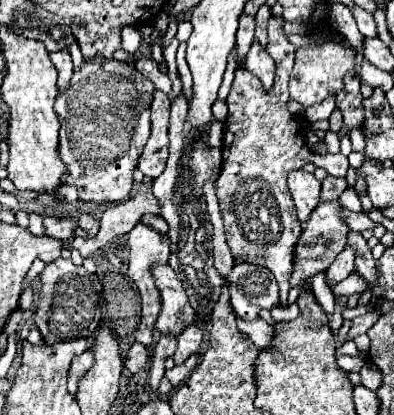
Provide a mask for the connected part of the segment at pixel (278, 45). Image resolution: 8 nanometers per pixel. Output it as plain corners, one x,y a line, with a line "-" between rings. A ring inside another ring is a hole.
271,16
267,30
267,52
277,64
275,84
271,92
267,92
263,90
259,78
255,78
249,70
235,70
235,80
227,96
229,116
225,120
227,128
223,136
223,170
217,180
217,198
225,224
227,244
233,256
237,260
269,268
279,282
281,306
287,308
287,292
291,290
289,278
295,266
295,246
303,230
293,206
293,198
287,194
287,174
312,163
317,168
324,168
332,176
346,177
350,165
347,156
340,152
319,155
307,146
301,118
287,110
287,82
293,68
295,46
283,32
283,20

